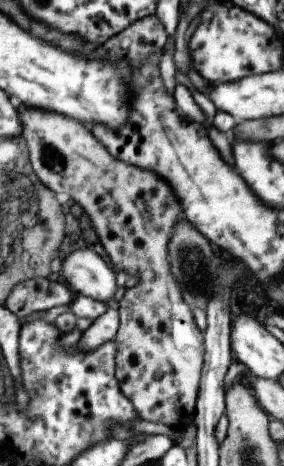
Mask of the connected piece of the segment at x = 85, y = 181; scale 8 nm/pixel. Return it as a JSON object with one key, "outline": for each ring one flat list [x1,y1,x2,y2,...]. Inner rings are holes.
{"outline":[[23,110,21,136,27,140,29,162,39,180,58,197,71,198,89,216,89,224,109,258,110,267,138,279,137,284,125,289,118,301,119,326,115,332,115,380,121,394,131,402,141,420,162,424,172,429,184,428,194,417,195,399,200,381,204,355,202,332,197,329,191,309,183,302,177,283,169,272,167,242,173,226,181,216,181,206,171,188,153,172,135,168,111,156,80,122,67,120,49,110]]}

